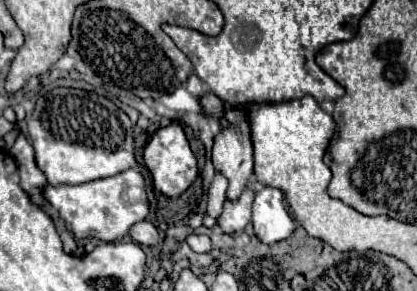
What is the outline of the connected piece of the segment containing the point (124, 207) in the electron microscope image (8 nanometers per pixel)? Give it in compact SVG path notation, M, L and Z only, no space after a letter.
M124 170L110 178L100 178L92 182L84 182L80 186L46 186L44 188L46 202L58 210L60 218L72 228L76 238L98 238L104 242L122 240L134 222L146 220L150 206L144 188L144 178L138 170Z

